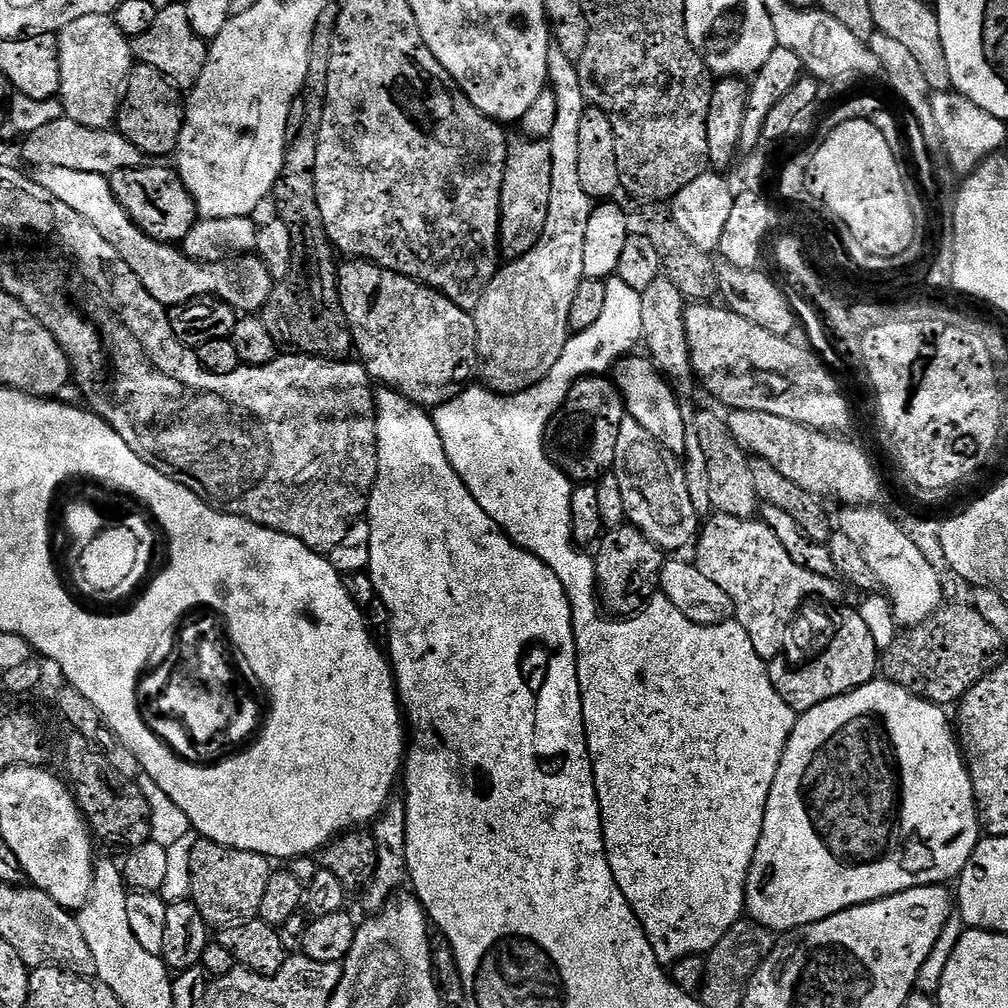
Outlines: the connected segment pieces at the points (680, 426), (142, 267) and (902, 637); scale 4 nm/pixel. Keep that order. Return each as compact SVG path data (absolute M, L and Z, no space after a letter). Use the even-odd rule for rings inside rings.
M629 354L623 360L616 361L614 365L614 383L624 400L627 415L637 420L644 429L650 430L650 434L654 434L654 438L666 450L677 454L683 453L688 428L686 416L684 420L680 404L672 393L673 385L661 375L651 359L636 355Z
M39 169L40 185L58 202L66 202L74 214L82 214L98 234L102 234L118 250L118 254L130 266L142 286L157 302L165 306L183 306L201 298L215 298L226 302L240 314L256 314L270 298L274 283L266 266L255 254L241 254L235 258L224 258L214 264L201 264L184 255L179 247L163 244L150 238L126 214L126 210L114 198L108 177L98 174L82 174L82 170Z
M971 603L952 604L941 606L935 614L928 616L921 622L915 624L913 628L905 628L892 641L889 648L882 652L882 676L891 684L897 684L913 692L915 696L921 696L932 704L941 706L955 705L960 697L965 696L969 688L973 688L986 673L992 671L1001 660L1005 659L1006 642L982 614L973 608Z

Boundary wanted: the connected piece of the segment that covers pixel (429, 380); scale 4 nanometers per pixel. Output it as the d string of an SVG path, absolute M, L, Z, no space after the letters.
M348 258L343 262L345 264L341 263L338 268L342 310L352 332L355 355L360 355L357 356L359 363L377 385L394 389L411 404L435 410L473 383L472 375L475 377L478 372L478 357L476 322L469 313L419 280L380 268L368 260Z

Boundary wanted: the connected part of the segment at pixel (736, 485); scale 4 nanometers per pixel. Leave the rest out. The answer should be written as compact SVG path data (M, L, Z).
M700 412L691 417L691 431L698 434L698 446L706 454L706 474L710 474L710 502L717 513L726 516L737 516L746 520L757 515L762 502L754 490L754 477L750 475L749 455L743 452L734 442L727 423L712 412Z

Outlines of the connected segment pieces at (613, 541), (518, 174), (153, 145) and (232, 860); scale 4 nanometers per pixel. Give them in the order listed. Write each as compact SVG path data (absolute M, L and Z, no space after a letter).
M627 522L618 528L607 529L601 535L596 550L596 595L603 611L608 614L639 612L657 591L665 553L657 544L650 542L646 534Z
M516 134L509 139L508 157L504 163L504 181L500 195L500 255L505 261L516 260L525 256L542 238L546 230L546 214L550 210L552 193L552 163L550 146L543 140L530 140L523 134Z
M137 63L128 75L128 84L124 87L124 99L120 101L115 127L127 140L134 142L134 146L138 146L145 157L171 157L182 134L184 106L181 89L171 80L167 80L161 72L154 70L154 66Z
M197 839L194 850L190 850L190 899L213 929L245 924L247 920L259 917L262 894L266 894L266 886L270 886L273 871L267 856L250 850L227 848L212 840Z

